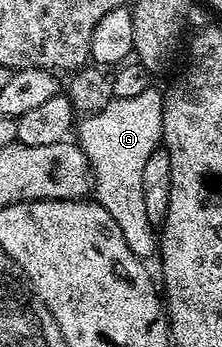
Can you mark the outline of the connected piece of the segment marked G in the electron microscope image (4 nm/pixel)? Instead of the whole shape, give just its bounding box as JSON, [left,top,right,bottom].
[77,85,164,261]

